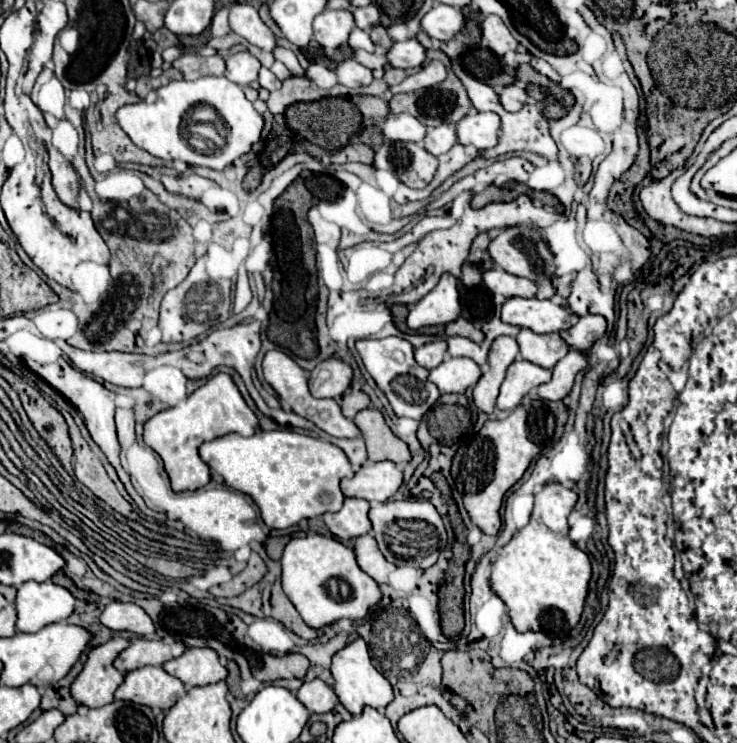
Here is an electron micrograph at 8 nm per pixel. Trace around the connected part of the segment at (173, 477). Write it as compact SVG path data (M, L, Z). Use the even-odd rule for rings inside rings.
M216 373L202 387L198 387L188 399L184 399L176 407L164 409L154 417L150 417L144 425L144 441L162 457L164 471L168 473L172 491L180 493L200 489L210 481L210 469L202 463L198 455L198 447L204 441L212 441L228 433L250 437L254 435L256 427L258 417L242 399L232 377L228 373Z

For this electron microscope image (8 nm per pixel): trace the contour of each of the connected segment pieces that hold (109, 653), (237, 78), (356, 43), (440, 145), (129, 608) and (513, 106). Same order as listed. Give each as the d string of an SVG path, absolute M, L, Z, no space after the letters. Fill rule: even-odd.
M114 637L88 653L88 661L72 683L72 697L86 707L102 707L114 701L114 691L122 685L124 675L114 669L114 659L128 647L128 639Z
M240 51L240 53L226 59L224 77L228 81L244 87L244 85L250 85L252 81L258 79L258 71L260 71L260 61L254 55L250 55L248 51Z
M358 27L350 33L350 41L348 41L348 45L350 45L354 51L356 51L356 49L364 49L364 51L372 51L372 49L374 49L370 35L364 33L364 31L358 29Z
M444 123L440 127L430 127L428 135L424 139L426 151L430 151L436 157L450 151L456 143L458 143L458 137L456 137L456 127L452 123Z
M112 601L102 611L100 623L112 631L132 631L132 633L138 633L142 637L154 633L152 619L146 615L144 609L140 609L134 603Z
M520 83L504 87L504 91L500 93L500 103L506 111L520 111L526 105L526 101L528 101L526 89Z

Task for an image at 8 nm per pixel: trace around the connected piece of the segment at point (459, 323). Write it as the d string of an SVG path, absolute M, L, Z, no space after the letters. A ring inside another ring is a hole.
M458 317L456 321L448 323L448 325L446 325L446 335L448 335L448 337L462 335L462 337L468 337L470 341L476 341L476 343L480 343L480 341L484 339L484 333L482 333L480 329L476 329L476 327L474 327L468 319L464 319L464 317Z

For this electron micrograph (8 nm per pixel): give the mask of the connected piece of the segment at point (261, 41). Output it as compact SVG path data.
M232 3L230 5L230 27L234 33L244 37L248 43L272 51L276 45L274 33L260 19L258 11L248 3Z

